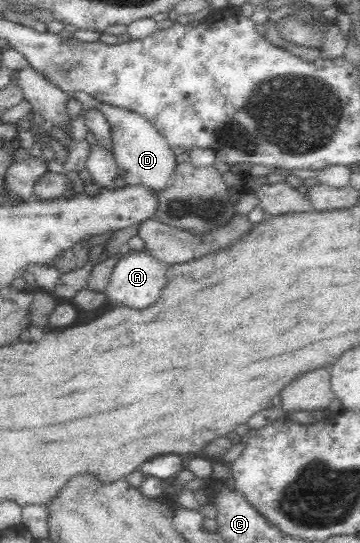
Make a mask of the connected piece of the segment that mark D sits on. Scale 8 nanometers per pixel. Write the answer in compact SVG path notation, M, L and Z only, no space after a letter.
M99 100L93 101L93 103L111 123L112 149L115 153L118 175L123 178L127 185L141 185L156 196L161 191L165 191L169 187L172 175L178 165L173 149L165 137L159 134L149 121L146 121L141 115L129 111L129 109L105 105L103 102L99 103Z

